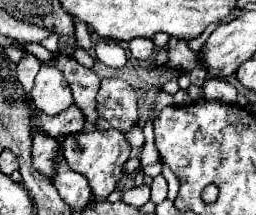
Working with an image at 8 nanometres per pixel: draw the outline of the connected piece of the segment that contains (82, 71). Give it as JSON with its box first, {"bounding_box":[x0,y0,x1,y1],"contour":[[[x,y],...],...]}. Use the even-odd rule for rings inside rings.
{"bounding_box":[54,56,100,132],"contour":[[[60,56],[54,60],[54,66],[60,68],[72,88],[74,94],[74,104],[84,110],[86,116],[86,132],[95,130],[96,124],[94,120],[98,120],[98,112],[96,112],[96,92],[98,92],[98,82],[100,78],[90,70],[84,68],[82,64],[78,64],[74,58],[70,56]]]}

